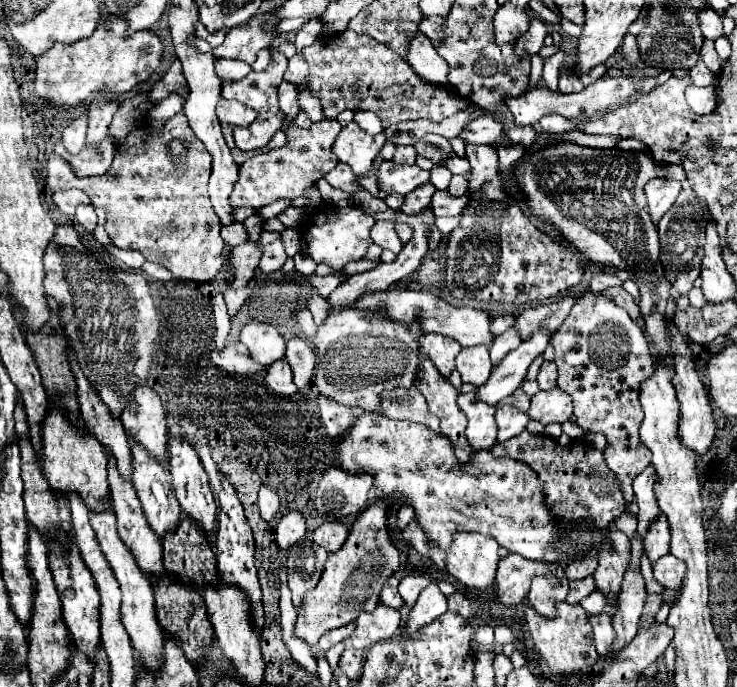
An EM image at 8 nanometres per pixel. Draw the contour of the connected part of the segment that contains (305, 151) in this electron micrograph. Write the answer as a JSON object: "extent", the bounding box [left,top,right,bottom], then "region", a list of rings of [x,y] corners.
{"extent":[230,119,342,209],"region":[[[330,119],[314,123],[310,129],[288,125],[288,143],[282,149],[260,153],[244,161],[244,165],[240,167],[240,181],[234,185],[234,191],[230,195],[230,205],[256,209],[270,205],[278,199],[290,199],[290,203],[296,205],[308,185],[316,183],[320,177],[336,167],[338,161],[332,153],[332,141],[336,139],[336,133],[340,133],[340,129],[342,125]]]}

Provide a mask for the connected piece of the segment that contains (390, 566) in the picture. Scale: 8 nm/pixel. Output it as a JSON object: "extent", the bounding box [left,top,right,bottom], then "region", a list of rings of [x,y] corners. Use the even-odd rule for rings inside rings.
{"extent":[294,503,400,645],"region":[[[374,503],[358,515],[342,549],[328,555],[324,573],[316,589],[304,595],[304,601],[298,607],[294,635],[304,639],[308,645],[316,645],[318,637],[322,637],[326,631],[354,621],[362,611],[372,611],[378,603],[378,593],[382,585],[392,573],[400,569],[398,549],[390,541],[388,529],[384,525],[386,507],[386,503]]]}

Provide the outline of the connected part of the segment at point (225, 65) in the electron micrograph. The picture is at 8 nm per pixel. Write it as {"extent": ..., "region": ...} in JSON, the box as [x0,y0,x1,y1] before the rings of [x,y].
{"extent":[214,59,252,81],"region":[[[217,59],[214,61],[214,70],[221,81],[234,81],[243,79],[252,71],[252,68],[242,61]]]}

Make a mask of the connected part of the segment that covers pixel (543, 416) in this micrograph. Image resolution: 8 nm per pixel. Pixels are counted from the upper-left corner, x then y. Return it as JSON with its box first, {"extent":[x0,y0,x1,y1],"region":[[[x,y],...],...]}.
{"extent":[528,389,572,425],"region":[[[550,389],[550,391],[538,391],[532,397],[532,405],[528,411],[530,419],[540,421],[542,425],[548,423],[562,423],[570,419],[572,415],[572,399],[562,389]]]}

